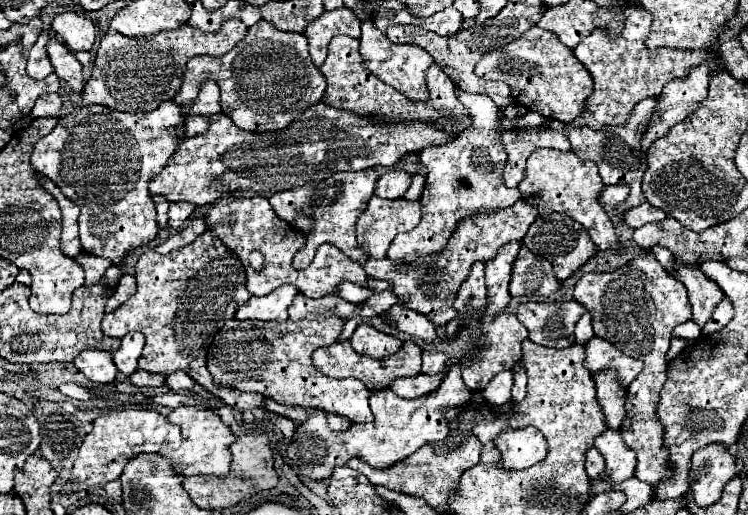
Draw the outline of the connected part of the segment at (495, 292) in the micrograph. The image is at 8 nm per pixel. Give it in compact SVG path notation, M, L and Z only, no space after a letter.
M509 243L499 249L499 253L485 263L485 275L487 275L488 305L483 309L483 317L501 313L507 303L511 301L509 295L509 277L511 277L511 265L517 257L521 243Z

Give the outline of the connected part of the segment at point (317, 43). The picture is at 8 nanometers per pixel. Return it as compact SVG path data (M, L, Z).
M347 7L325 11L321 17L317 17L309 27L305 29L305 37L309 39L309 53L317 67L323 65L327 57L327 45L337 35L349 35L359 37L361 21L355 17L355 13Z

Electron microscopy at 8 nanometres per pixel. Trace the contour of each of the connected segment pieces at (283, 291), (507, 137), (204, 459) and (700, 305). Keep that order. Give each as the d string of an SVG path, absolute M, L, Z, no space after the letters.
M281 285L277 291L271 291L265 297L251 297L247 303L243 303L237 309L237 319L287 319L287 309L293 303L293 297L297 295L297 287L293 285Z
M527 127L527 129L503 131L501 143L507 151L507 165L503 171L503 179L507 187L517 187L521 183L525 161L537 147L555 147L561 151L571 149L567 137L549 127Z
M179 405L177 409L173 409L167 415L169 423L179 425L183 431L183 451L177 449L167 449L163 451L163 455L167 459L173 461L173 469L183 475L183 477L191 477L191 475L225 475L229 471L231 465L231 453L229 453L229 445L235 441L235 435L231 433L231 429L219 419L219 415L215 415L209 409L193 409L193 407L185 407Z
M679 263L677 279L687 287L689 303L693 309L693 321L697 325L705 325L711 319L711 313L715 311L717 303L723 299L723 291L713 283L709 277L705 277L699 269L699 265L685 265Z

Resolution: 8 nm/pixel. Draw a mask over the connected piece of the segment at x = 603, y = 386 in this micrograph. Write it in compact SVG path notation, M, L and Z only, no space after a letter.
M603 371L593 375L595 389L597 389L597 401L603 409L605 423L609 429L619 429L621 421L625 419L625 389L621 391L617 375L613 371Z

